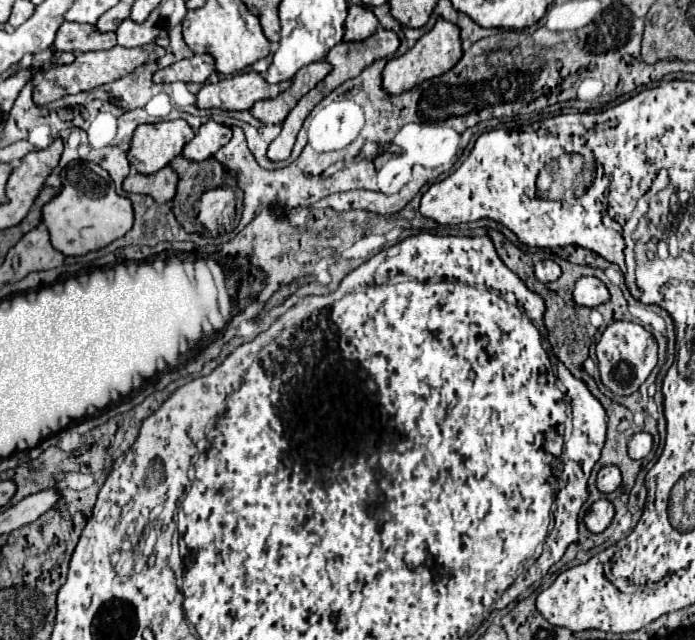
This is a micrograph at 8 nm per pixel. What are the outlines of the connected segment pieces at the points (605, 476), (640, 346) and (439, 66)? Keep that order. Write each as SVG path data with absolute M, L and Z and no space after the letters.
M610 465L610 467L602 467L602 469L598 471L598 481L596 481L596 485L598 485L598 489L600 489L602 493L612 493L612 491L616 491L616 489L620 487L620 483L622 483L622 475L620 475L620 469L618 469L618 467Z
M616 321L608 325L606 331L602 333L596 345L596 355L598 355L598 365L600 365L598 369L600 369L602 383L616 395L632 395L634 391L638 391L638 387L646 381L650 371L656 367L658 345L652 333L646 331L642 325L632 321Z
M438 19L436 25L428 33L424 33L408 53L394 57L386 63L382 71L382 87L390 95L400 95L412 89L414 85L420 85L426 79L444 75L458 63L460 57L462 57L462 45L458 27L454 27L454 23L446 23L446 19Z

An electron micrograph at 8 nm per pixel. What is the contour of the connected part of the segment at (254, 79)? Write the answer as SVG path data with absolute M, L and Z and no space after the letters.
M244 73L222 79L218 83L206 83L196 95L198 109L224 109L224 111L248 111L260 99L274 99L290 87L290 81L270 85L260 73Z

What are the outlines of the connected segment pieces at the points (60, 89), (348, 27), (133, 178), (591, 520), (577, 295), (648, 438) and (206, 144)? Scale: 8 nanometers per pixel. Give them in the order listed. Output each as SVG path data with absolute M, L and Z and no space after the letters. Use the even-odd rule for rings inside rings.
M112 47L110 51L90 51L90 53L76 53L76 61L70 65L62 65L62 67L50 67L44 71L44 75L36 81L34 85L34 103L36 105L46 105L50 101L56 101L68 93L80 93L80 91L90 91L98 85L104 83L112 83L118 77L128 75L130 71L134 71L136 67L140 67L144 63L144 59L148 59L148 51L144 47L134 47L134 49L126 49L126 47Z
M360 5L348 9L348 19L344 21L344 41L362 41L370 37L378 27L376 15Z
M162 167L158 173L154 175L140 175L136 171L132 171L124 183L122 189L126 193L142 193L142 195L150 195L154 201L158 203L166 203L174 197L176 193L176 183L178 183L178 175L174 175L174 171L170 167Z
M600 499L588 509L588 513L584 515L584 523L592 533L602 533L612 523L612 517L614 505L608 499Z
M582 277L574 287L574 301L584 307L598 307L610 299L606 285L598 277Z
M640 431L640 433L632 435L632 439L630 439L630 443L628 443L628 455L630 455L632 459L642 459L642 457L646 457L646 455L650 453L650 449L652 449L652 435L650 435L650 433Z
M208 121L196 131L194 139L190 139L184 145L182 155L192 161L204 161L212 157L228 141L230 141L230 127L220 125L216 121Z

